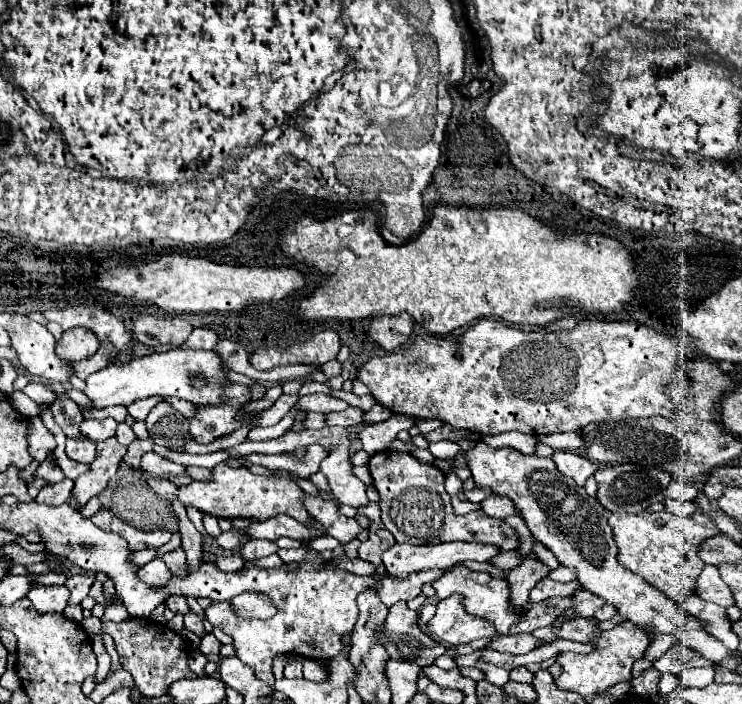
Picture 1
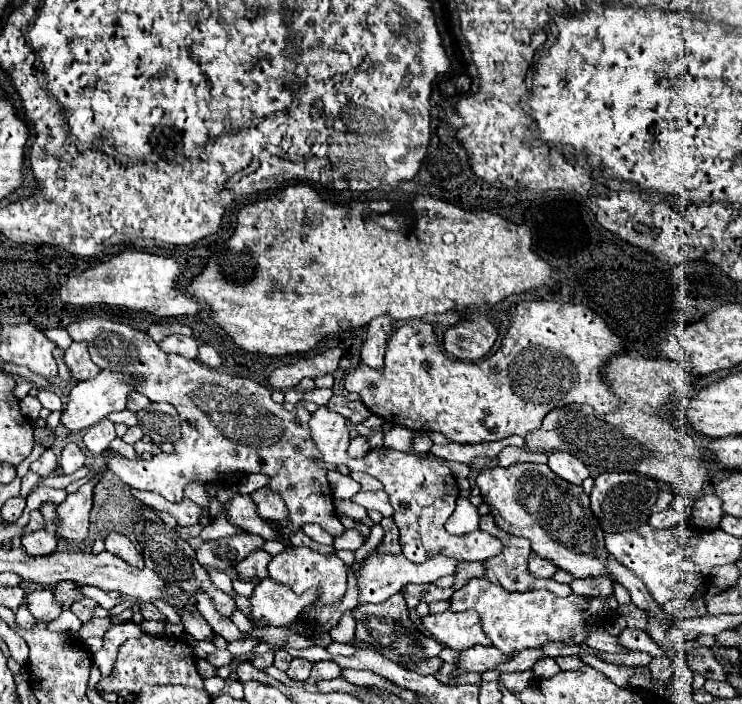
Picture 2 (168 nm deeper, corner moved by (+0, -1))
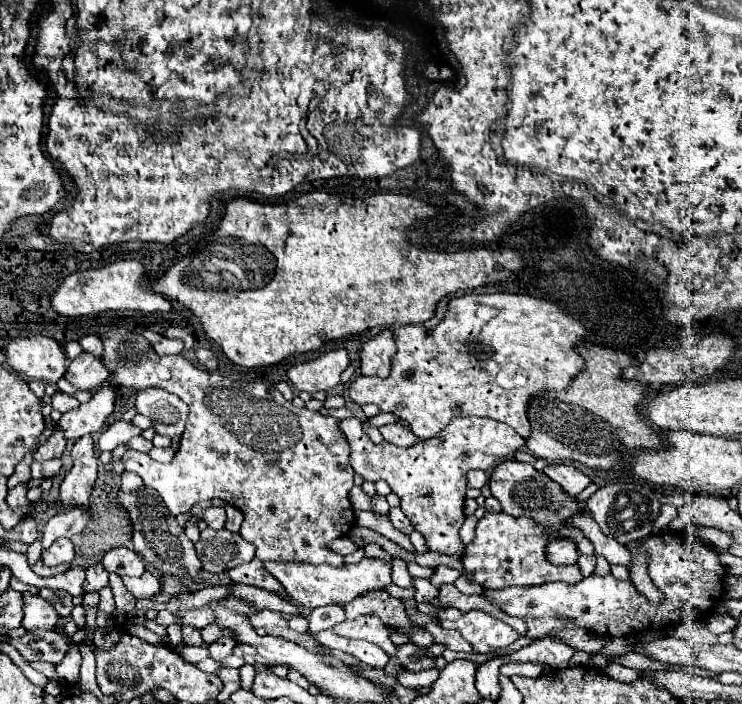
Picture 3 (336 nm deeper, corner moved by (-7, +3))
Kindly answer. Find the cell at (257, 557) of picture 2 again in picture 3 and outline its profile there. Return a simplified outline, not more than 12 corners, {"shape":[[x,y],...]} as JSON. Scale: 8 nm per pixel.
{"shape":[[257,557],[251,563],[229,569],[235,583],[285,593],[283,585],[267,575]]}

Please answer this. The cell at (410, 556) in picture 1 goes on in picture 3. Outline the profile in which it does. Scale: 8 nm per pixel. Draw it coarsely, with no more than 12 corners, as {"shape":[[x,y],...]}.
{"shape":[[265,561],[299,607],[347,603],[385,589],[391,565]]}

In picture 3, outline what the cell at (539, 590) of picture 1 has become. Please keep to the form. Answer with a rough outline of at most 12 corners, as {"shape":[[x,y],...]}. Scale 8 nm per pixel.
{"shape":[[485,513],[465,547],[483,589],[577,583],[577,563],[547,559],[545,529]]}

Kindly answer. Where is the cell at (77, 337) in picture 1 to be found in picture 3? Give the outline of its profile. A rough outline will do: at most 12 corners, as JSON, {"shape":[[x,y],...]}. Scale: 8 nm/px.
{"shape":[[85,351],[67,365],[65,379],[95,391],[109,379],[99,359]]}

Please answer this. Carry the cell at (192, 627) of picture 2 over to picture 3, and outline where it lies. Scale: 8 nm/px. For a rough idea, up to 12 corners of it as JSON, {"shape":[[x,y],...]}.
{"shape":[[219,639],[209,645],[211,659],[221,661],[233,653],[235,641]]}

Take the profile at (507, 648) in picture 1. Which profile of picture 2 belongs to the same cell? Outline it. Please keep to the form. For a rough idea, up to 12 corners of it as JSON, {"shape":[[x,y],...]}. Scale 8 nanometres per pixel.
{"shape":[[492,645],[462,651],[458,671],[488,671],[510,661],[512,655]]}

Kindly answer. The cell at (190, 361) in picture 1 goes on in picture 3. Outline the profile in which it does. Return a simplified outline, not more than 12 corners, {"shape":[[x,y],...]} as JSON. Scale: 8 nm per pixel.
{"shape":[[105,385],[89,403],[63,413],[57,429],[65,439],[103,429],[113,413],[115,391]]}

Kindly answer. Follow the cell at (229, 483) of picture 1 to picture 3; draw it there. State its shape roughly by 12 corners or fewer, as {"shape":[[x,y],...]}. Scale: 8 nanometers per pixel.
{"shape":[[335,539],[329,549],[345,557],[355,553],[357,545],[351,539]]}

